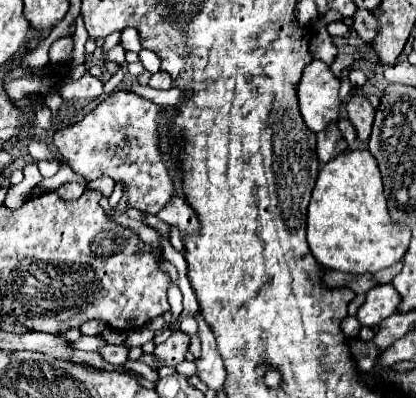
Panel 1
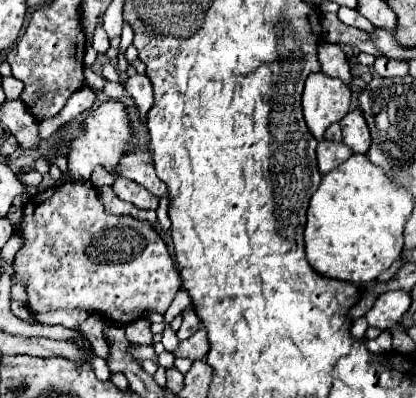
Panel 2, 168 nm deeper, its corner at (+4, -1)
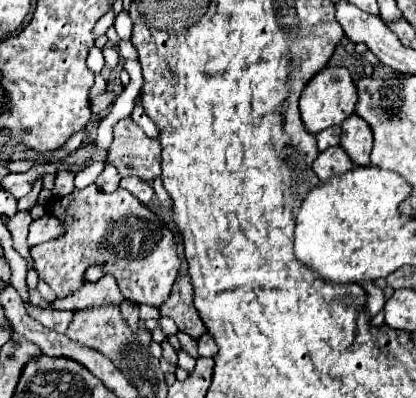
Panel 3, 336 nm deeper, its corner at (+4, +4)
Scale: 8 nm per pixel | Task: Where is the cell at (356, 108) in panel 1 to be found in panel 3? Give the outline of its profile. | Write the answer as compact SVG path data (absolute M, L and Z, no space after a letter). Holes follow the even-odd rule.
M353 113L341 123L341 127L341 147L349 153L355 165L369 165L369 153L373 147L373 133L369 125Z

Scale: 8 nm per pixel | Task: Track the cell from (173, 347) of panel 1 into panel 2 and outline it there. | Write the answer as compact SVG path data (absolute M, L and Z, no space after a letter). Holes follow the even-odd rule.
M191 306L185 308L181 314L183 314L183 322L181 322L181 328L179 328L179 332L177 332L177 338L179 338L179 340L191 338L191 336L201 328L201 320L197 318L197 314L195 314L195 310L193 310Z

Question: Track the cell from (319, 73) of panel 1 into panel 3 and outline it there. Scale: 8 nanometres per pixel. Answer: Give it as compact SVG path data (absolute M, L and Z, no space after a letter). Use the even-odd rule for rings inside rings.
M345 67L321 69L305 85L305 91L301 93L301 99L299 99L299 109L301 109L305 129L315 135L331 125L341 125L343 119L355 111L355 103L357 103L357 89L355 89L355 81L353 81L349 69L345 69Z

